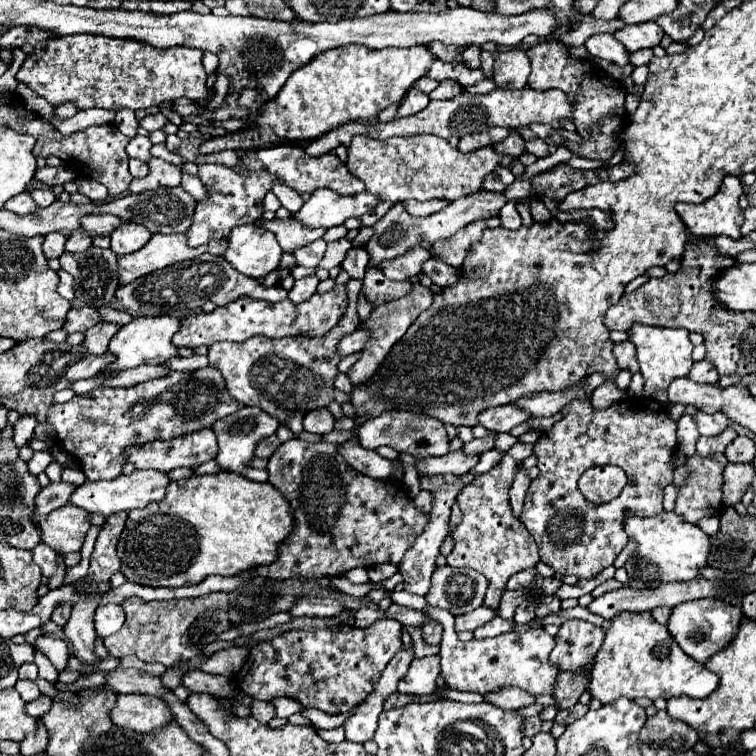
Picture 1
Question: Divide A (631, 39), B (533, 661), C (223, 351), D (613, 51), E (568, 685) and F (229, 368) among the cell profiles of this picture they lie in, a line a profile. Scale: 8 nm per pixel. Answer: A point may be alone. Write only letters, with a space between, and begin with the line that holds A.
A
B
C F
D
E

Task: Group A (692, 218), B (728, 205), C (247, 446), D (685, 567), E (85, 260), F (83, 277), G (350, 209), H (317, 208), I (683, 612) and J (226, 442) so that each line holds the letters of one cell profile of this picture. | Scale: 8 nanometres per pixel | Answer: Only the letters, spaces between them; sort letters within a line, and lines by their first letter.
A B
C J
D
E F
G H
I

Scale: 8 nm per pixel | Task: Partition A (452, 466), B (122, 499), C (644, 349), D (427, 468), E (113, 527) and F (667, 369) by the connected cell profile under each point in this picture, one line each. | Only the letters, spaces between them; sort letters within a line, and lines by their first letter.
A D
B
C F
E

